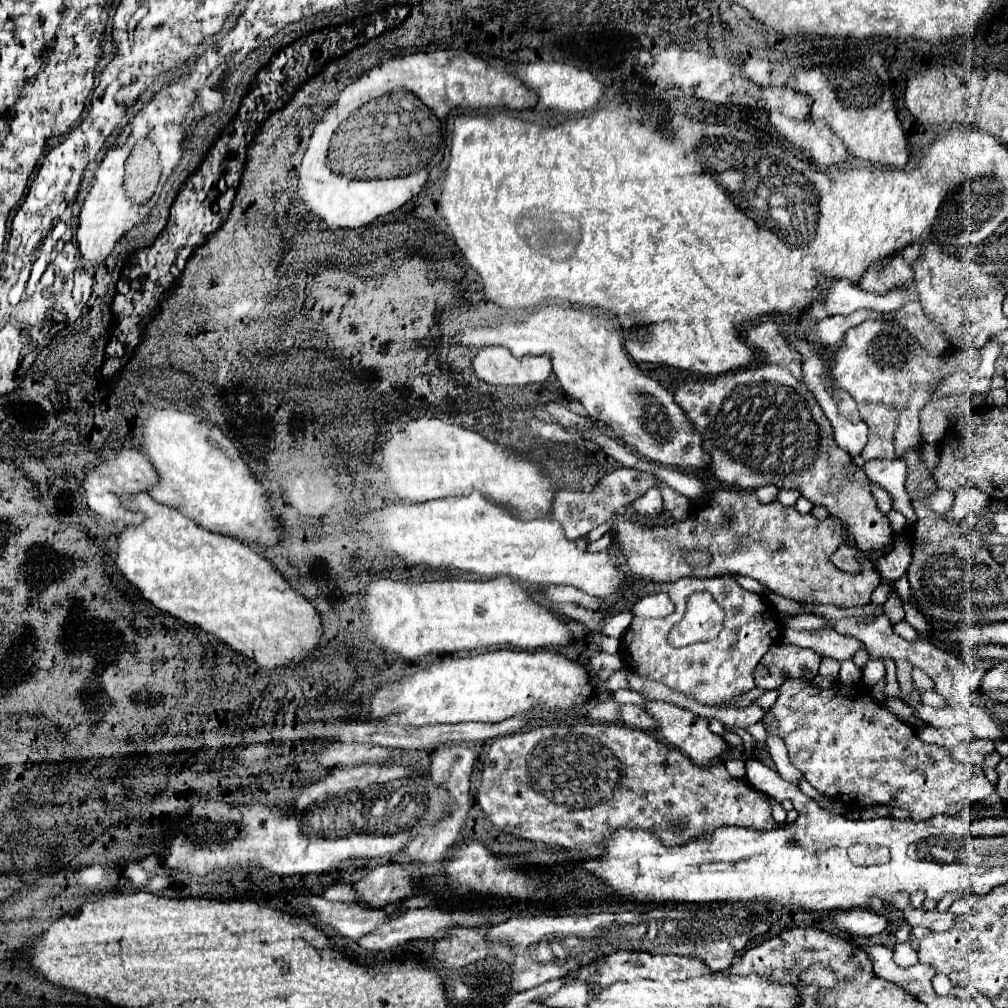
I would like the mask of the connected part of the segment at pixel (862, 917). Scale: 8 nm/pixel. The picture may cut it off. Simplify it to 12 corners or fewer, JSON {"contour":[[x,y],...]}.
{"contour":[[868,909],[836,911],[828,921],[850,935],[882,933],[888,919]]}

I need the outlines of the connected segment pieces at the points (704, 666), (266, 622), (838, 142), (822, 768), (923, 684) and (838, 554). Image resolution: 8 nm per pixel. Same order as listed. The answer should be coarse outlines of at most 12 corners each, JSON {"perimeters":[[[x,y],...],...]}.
{"perimeters":[[[732,577],[702,579],[726,611],[716,639],[666,641],[664,617],[634,615],[630,669],[700,703],[754,687],[780,641],[778,611]],[[146,493],[114,563],[154,607],[264,669],[316,609],[250,545]],[[770,111],[768,121],[818,165],[846,159],[826,123],[794,121]],[[786,679],[760,723],[842,805],[994,793],[854,685]],[[912,669],[912,681],[922,691],[934,687],[926,673]],[[852,541],[840,545],[830,557],[838,569],[858,573],[862,569]]]}

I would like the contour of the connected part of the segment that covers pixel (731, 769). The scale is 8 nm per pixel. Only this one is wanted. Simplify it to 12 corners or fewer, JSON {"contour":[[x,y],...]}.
{"contour":[[728,759],[728,773],[736,779],[744,779],[744,761]]}

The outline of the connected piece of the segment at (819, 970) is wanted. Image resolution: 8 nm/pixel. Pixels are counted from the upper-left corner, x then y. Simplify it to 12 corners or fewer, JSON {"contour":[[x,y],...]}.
{"contour":[[814,963],[800,973],[802,985],[834,989],[838,977],[826,965]]}

